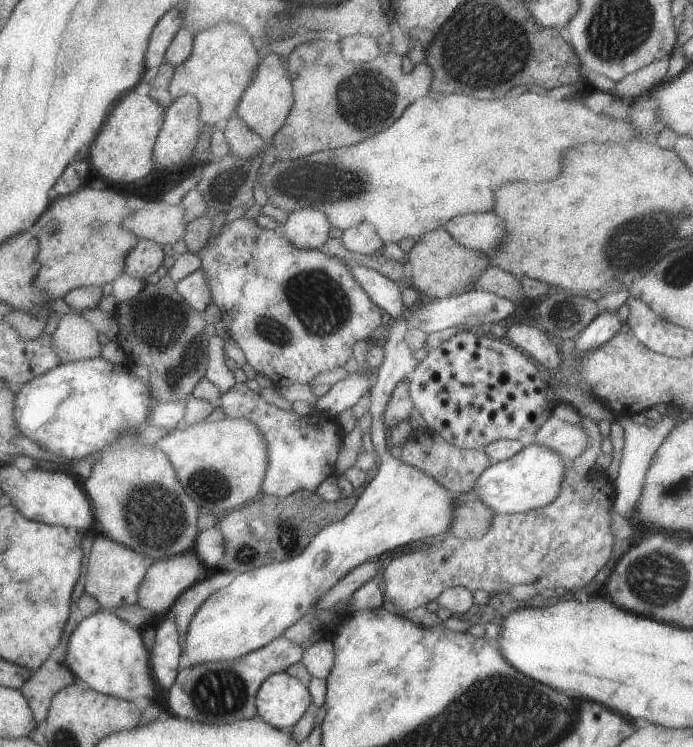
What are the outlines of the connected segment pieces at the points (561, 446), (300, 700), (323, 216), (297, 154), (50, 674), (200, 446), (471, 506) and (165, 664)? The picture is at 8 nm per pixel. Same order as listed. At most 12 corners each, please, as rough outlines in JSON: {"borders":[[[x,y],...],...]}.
{"borders":[[[551,416],[534,443],[554,449],[569,463],[590,438],[581,422]],[[276,673],[262,685],[259,714],[292,730],[314,695],[300,678]],[[320,209],[291,214],[284,234],[301,249],[324,249],[330,217]],[[323,37],[288,58],[291,161],[354,146],[428,96],[426,62],[346,58]],[[67,664],[44,666],[22,689],[43,723],[57,694],[79,681]],[[250,419],[174,430],[169,454],[210,513],[264,491],[269,444]],[[474,491],[455,499],[449,534],[479,539],[493,510]],[[176,614],[158,628],[153,674],[164,690],[178,682],[183,636]]]}

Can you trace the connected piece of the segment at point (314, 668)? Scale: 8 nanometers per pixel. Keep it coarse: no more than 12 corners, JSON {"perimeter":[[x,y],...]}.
{"perimeter":[[332,637],[316,641],[302,661],[313,677],[329,679],[337,665]]}

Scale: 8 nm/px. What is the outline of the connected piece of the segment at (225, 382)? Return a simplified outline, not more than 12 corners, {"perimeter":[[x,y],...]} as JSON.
{"perimeter":[[215,334],[207,377],[226,394],[239,383],[226,339]]}

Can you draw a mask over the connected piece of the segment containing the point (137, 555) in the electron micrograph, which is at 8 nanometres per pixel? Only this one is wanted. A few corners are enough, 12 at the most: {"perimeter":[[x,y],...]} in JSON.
{"perimeter":[[104,533],[86,592],[106,610],[139,603],[156,561]]}

